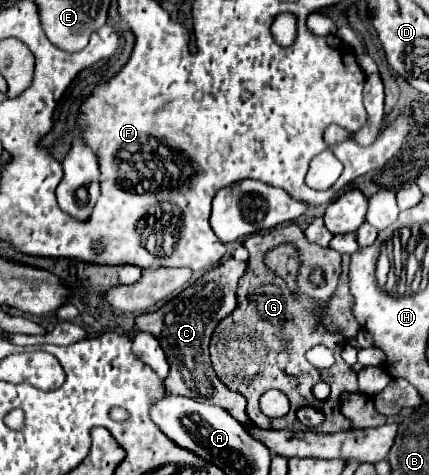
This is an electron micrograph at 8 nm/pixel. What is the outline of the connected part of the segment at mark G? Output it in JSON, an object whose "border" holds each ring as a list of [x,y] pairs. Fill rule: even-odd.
{"border":[[[281,225],[275,229],[269,229],[267,235],[265,233],[257,233],[257,235],[249,235],[243,241],[243,247],[249,251],[249,263],[247,263],[247,271],[239,281],[239,289],[237,289],[237,309],[227,315],[221,323],[219,323],[219,337],[215,337],[217,341],[229,343],[225,353],[227,361],[215,361],[217,363],[217,377],[233,391],[241,393],[247,399],[247,415],[249,419],[259,427],[259,429],[305,429],[305,425],[301,421],[297,421],[295,411],[299,407],[315,407],[317,411],[321,411],[325,415],[323,425],[317,427],[319,433],[337,433],[337,431],[345,431],[349,429],[349,421],[341,415],[341,395],[343,393],[359,393],[359,385],[357,385],[357,371],[353,371],[343,359],[341,359],[341,351],[345,345],[345,337],[341,333],[329,331],[327,327],[323,327],[319,321],[319,309],[315,305],[323,305],[331,299],[331,295],[335,293],[337,287],[337,279],[341,275],[341,255],[329,247],[321,247],[321,245],[313,245],[305,239],[303,231],[295,225]],[[265,237],[267,243],[265,245]],[[281,243],[291,243],[295,245],[295,249],[299,251],[299,259],[301,259],[301,267],[299,267],[299,279],[303,279],[303,275],[309,277],[309,269],[313,267],[321,267],[325,271],[327,277],[327,285],[325,287],[313,287],[309,283],[309,291],[301,289],[297,293],[291,293],[287,283],[277,277],[269,267],[263,265],[263,257],[269,249],[281,245]],[[319,325],[319,327],[315,327]],[[279,341],[289,341],[291,343],[291,353],[295,355],[303,355],[303,357],[291,357],[291,363],[283,369],[277,367],[277,359],[275,355],[279,353]],[[313,345],[329,345],[335,349],[337,361],[331,369],[317,369],[313,367],[307,359],[305,353],[313,347]],[[323,379],[335,379],[333,391],[329,401],[317,401],[311,393],[311,387],[317,381]],[[267,389],[281,389],[289,401],[291,401],[291,409],[287,415],[271,419],[267,415],[261,413],[259,409],[259,397],[267,391]]]}

